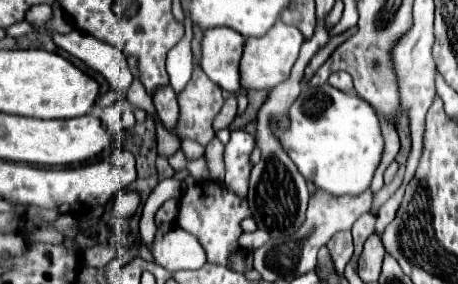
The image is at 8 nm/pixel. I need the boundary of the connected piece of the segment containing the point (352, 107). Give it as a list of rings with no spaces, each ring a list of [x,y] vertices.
[[[323,83],[321,87],[303,87],[301,95],[289,109],[291,127],[283,133],[279,131],[279,139],[283,143],[283,149],[289,153],[297,169],[307,181],[313,181],[317,187],[325,189],[331,195],[361,195],[365,189],[371,187],[377,163],[383,155],[383,131],[381,131],[381,119],[377,111],[359,95],[345,93],[329,83]]]

